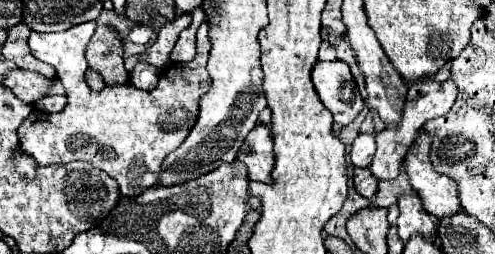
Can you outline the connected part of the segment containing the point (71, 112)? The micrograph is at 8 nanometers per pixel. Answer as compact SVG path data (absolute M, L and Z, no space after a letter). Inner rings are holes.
M88 21L60 33L32 31L28 39L32 55L54 65L56 77L68 91L68 103L56 115L32 111L20 125L18 139L22 151L32 155L40 165L86 161L116 179L122 195L134 197L158 183L162 159L186 139L190 129L176 129L176 125L194 125L198 99L208 91L208 53L196 53L190 63L170 63L152 91L142 91L134 85L90 91L84 81L84 71L88 69L84 47L94 29L96 23Z

